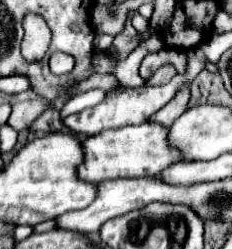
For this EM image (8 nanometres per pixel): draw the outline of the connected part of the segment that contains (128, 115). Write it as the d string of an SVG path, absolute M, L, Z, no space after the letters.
M196 50L193 56L189 57L186 71L183 74L177 74L167 85L159 85L159 87L149 87L149 85L143 85L143 87L137 87L137 89L127 89L127 87L117 87L113 91L107 93L105 101L99 103L97 107L91 107L91 109L85 109L81 113L75 113L75 115L69 115L63 123L69 131L77 133L77 135L83 135L83 137L91 137L91 135L97 135L99 131L105 131L105 129L119 129L119 127L125 127L125 125L137 125L137 123L145 123L155 111L159 111L165 103L169 103L178 90L181 87L190 87L195 77L205 68L206 57L199 50Z

